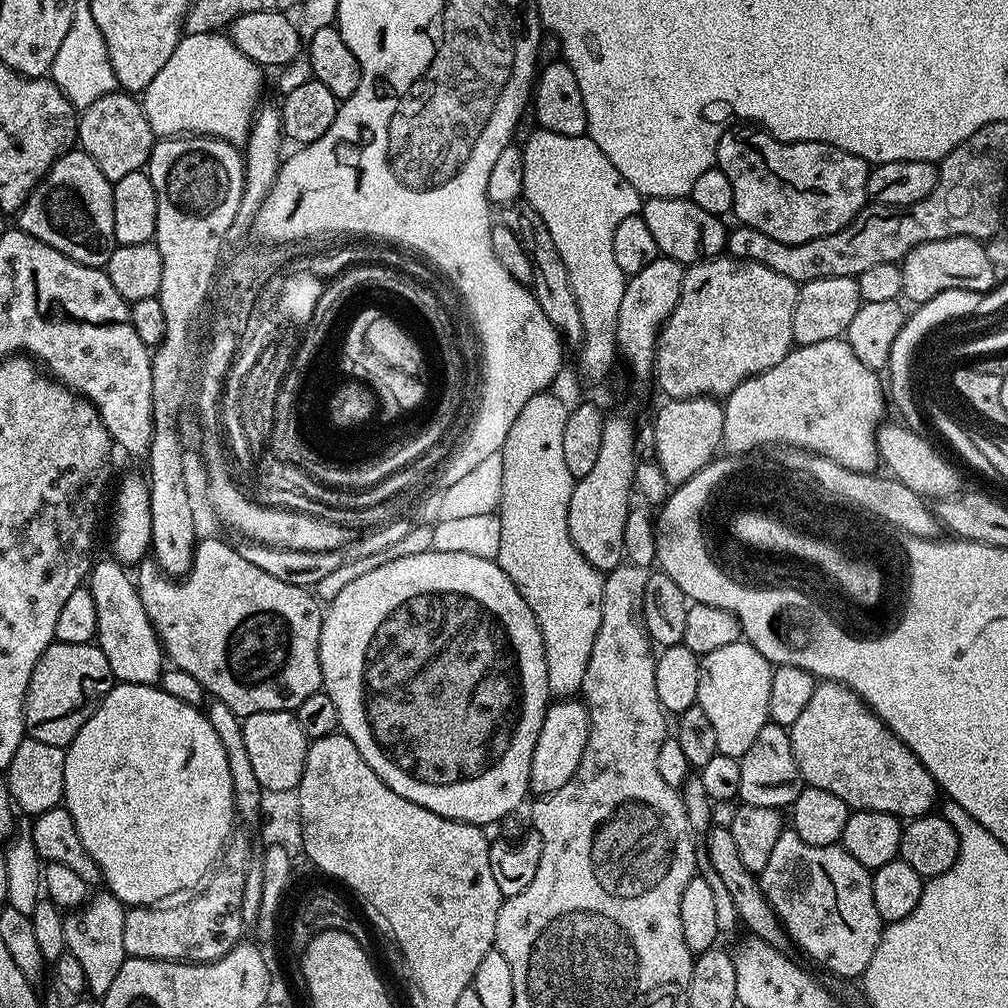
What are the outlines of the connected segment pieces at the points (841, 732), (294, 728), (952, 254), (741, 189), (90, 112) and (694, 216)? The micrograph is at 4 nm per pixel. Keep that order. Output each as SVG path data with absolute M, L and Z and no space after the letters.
M817 683L806 710L792 724L790 735L801 781L838 794L849 809L915 818L927 816L937 807L938 789L926 766L845 684Z
M262 710L258 714L243 717L240 728L240 740L244 743L244 756L248 759L248 768L259 787L266 791L290 791L299 789L300 779L306 766L306 754L310 743L308 736L302 734L302 726L298 726L295 712L282 710Z
M942 238L938 242L922 242L904 255L900 264L902 296L913 305L922 305L946 290L970 290L989 293L998 284L997 265L990 262L987 247L974 238Z
M730 126L722 134L722 138L716 147L715 167L722 170L722 174L726 174L726 178L730 178L730 186L734 190L734 206L731 215L737 216L735 219L746 226L754 226L754 230L762 230L762 234L775 238L777 242L786 242L787 244L801 244L802 242L810 242L814 238L822 238L826 234L834 234L838 230L842 230L848 225L852 219L859 214L860 209L869 203L868 199L868 173L870 166L862 158L858 158L854 154L850 154L846 150L838 150L838 146L830 146L822 142L790 142L774 138L769 132L764 131L759 126Z
M123 90L106 93L79 113L79 147L90 158L94 158L98 170L102 170L108 180L114 182L118 178L126 178L126 174L141 171L147 165L153 143L154 137L143 103L135 95Z
M658 198L645 199L642 204L642 215L650 234L654 234L654 242L658 246L660 256L668 256L679 264L697 264L699 260L711 260L725 251L729 229L724 228L725 221L719 216L702 210L690 198Z

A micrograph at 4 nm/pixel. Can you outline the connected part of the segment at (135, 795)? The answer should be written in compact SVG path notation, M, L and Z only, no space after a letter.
M117 683L106 693L104 701L84 723L82 730L78 730L78 734L65 751L63 807L68 809L70 818L74 818L78 838L82 838L82 846L100 868L103 883L105 885L108 883L107 891L124 906L156 906L172 898L167 896L172 896L183 888L195 889L213 871L214 865L221 859L225 844L233 835L232 819L236 816L236 784L232 781L232 764L228 761L223 738L216 733L215 726L200 711L197 705L178 702L178 698L174 698L174 694L166 694L163 687L151 684Z

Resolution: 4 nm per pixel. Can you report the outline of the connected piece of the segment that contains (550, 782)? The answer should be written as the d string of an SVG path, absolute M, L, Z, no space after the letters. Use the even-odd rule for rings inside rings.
M560 698L549 703L542 730L538 730L538 742L534 742L534 758L530 758L530 789L537 797L549 796L554 790L566 786L570 778L578 770L582 762L582 754L586 750L586 738L588 737L588 708L580 698Z

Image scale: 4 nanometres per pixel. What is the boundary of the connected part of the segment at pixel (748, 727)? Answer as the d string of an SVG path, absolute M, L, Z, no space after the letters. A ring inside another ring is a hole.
M743 639L730 646L722 646L714 650L714 654L706 654L701 659L696 703L702 706L702 710L706 710L706 715L714 725L719 755L737 758L744 756L754 743L754 738L758 738L758 730L769 723L773 667L765 656L758 654L756 647Z

